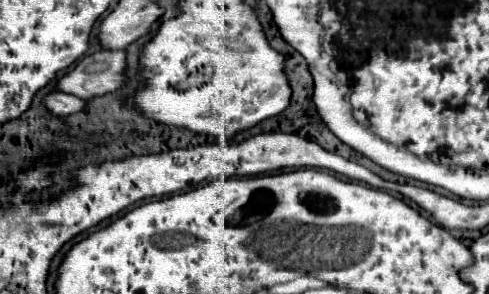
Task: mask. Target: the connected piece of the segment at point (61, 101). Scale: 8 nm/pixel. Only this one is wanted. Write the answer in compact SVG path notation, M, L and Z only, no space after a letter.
M56 92L56 94L48 94L44 98L44 104L46 108L52 112L52 114L58 114L58 116L70 116L70 114L78 114L86 108L86 100L82 98L76 98L72 94L64 94L64 92Z

